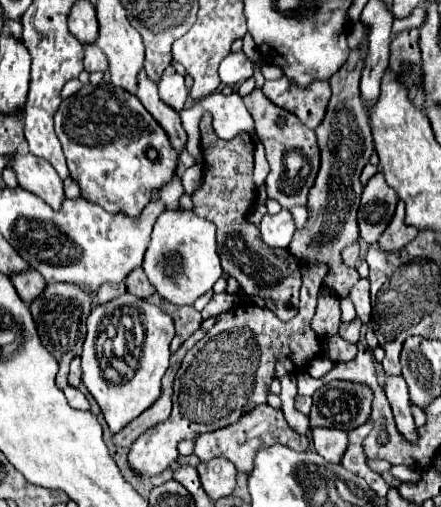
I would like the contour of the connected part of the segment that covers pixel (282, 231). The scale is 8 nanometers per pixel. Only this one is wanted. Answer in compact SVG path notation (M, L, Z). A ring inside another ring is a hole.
M280 210L278 214L264 214L260 222L262 240L272 248L288 248L292 236L296 232L294 216L288 210Z

